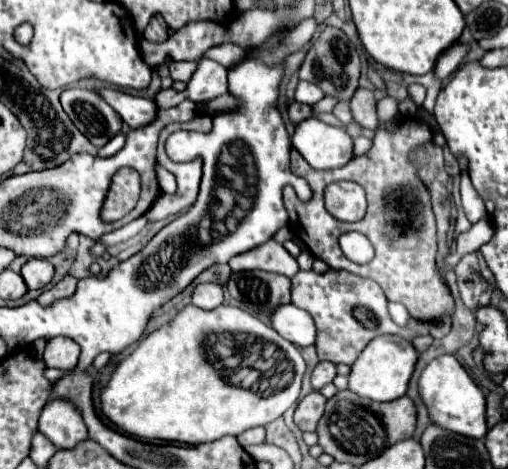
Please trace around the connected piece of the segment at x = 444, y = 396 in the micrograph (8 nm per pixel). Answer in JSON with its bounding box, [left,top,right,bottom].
[420,355,488,439]

